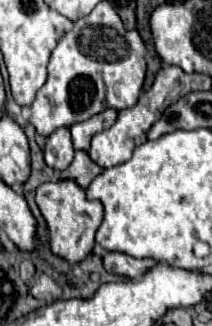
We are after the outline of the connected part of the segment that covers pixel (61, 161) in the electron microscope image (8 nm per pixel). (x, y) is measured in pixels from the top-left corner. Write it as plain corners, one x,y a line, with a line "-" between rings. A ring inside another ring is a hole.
69,128
55,130
47,138
47,144
45,144
47,166
61,172
71,164
71,160
73,160
73,156
71,156
71,132
69,132

